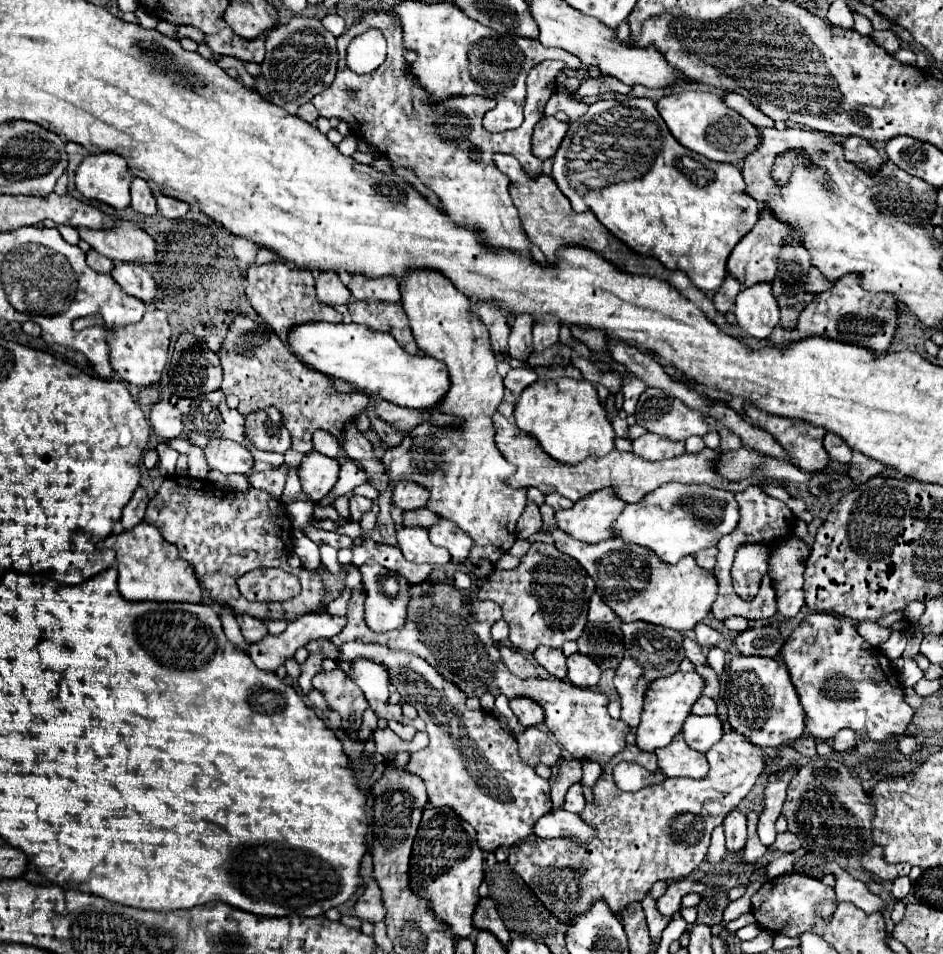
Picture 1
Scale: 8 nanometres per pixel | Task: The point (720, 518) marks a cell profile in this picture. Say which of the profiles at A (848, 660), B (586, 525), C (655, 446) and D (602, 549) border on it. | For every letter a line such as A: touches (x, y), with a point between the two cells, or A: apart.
A: apart
B: touches (615, 519)
C: apart
D: touches (651, 551)

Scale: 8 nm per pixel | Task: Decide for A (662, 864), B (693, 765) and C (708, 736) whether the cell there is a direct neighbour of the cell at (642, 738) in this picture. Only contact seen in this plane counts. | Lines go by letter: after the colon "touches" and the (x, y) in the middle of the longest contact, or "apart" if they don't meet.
A: touches (644, 751)
B: touches (668, 744)
C: touches (683, 723)

